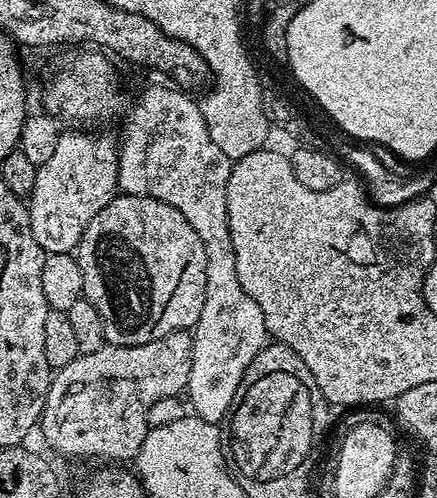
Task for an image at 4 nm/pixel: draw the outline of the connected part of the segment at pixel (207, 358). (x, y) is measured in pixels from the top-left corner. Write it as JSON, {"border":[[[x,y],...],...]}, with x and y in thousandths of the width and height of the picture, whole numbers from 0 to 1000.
{"border":[[[384,173],[336,177],[297,219],[286,257],[272,269],[268,373],[288,392],[343,392],[410,420],[410,428],[428,436],[428,452],[455,468],[455,484],[465,484],[465,500],[474,508],[474,588],[465,596],[465,629],[455,629],[451,655],[437,665],[442,715],[428,809],[439,831],[476,849],[503,851],[524,831],[538,781],[547,781],[547,765],[556,765],[565,733],[574,733],[574,725],[584,725],[584,717],[611,695],[611,667],[593,612],[584,612],[584,604],[565,596],[556,572],[547,572],[547,548],[538,540],[538,492],[529,492],[519,436],[519,355],[529,355],[533,327],[519,307],[483,283],[458,205],[403,173]]]}

